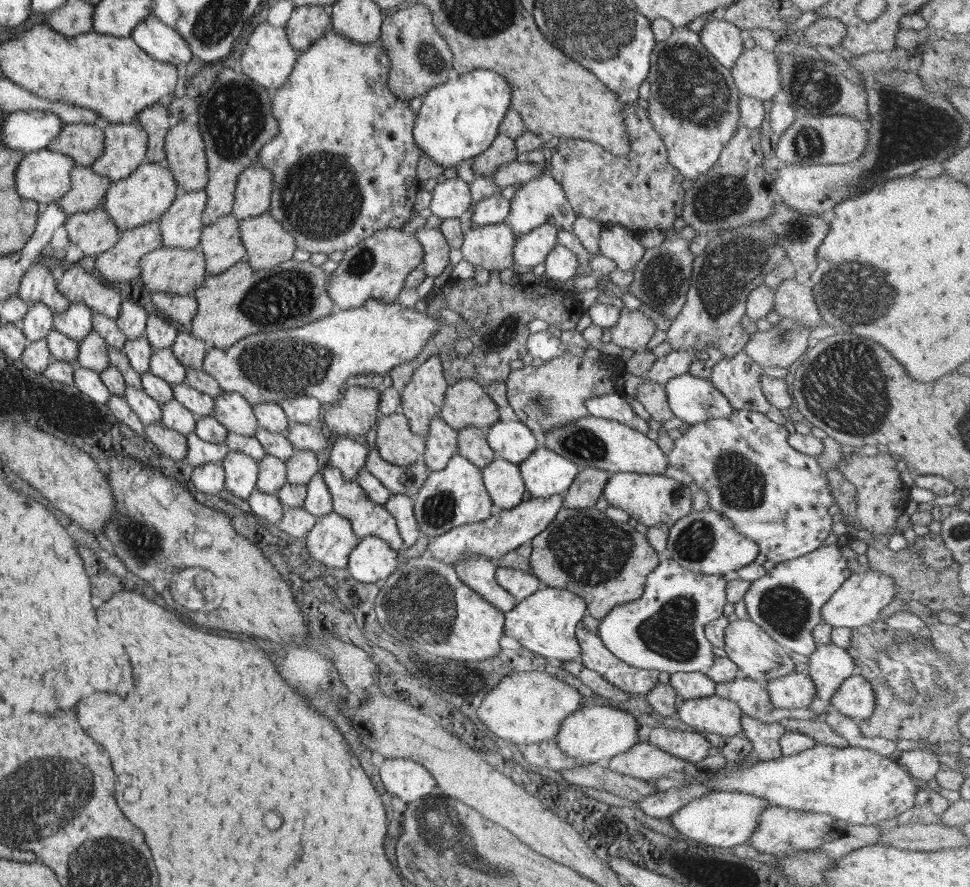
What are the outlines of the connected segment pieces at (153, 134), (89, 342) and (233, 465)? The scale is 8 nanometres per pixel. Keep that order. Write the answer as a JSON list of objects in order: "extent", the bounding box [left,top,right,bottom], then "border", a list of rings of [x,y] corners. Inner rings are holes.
[{"extent":[136,102,170,163],"border":[[[159,102],[151,107],[140,111],[136,122],[149,134],[149,146],[147,159],[149,163],[165,163],[166,140],[168,128],[170,128],[170,118],[168,110]]]},{"extent":[77,329,108,372],"border":[[[92,329],[80,342],[77,356],[78,366],[102,372],[108,365],[108,345],[96,329]]]},{"extent":[222,451,258,500],"border":[[[228,451],[222,465],[225,470],[225,488],[244,500],[257,486],[258,462],[240,451]]]}]

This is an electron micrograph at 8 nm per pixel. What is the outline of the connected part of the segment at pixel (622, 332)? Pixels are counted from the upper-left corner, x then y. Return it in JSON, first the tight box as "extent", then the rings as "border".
{"extent":[610,307,656,350],"border":[[[624,307],[618,322],[610,328],[611,341],[622,349],[640,350],[646,348],[656,329],[654,322],[641,310]]]}

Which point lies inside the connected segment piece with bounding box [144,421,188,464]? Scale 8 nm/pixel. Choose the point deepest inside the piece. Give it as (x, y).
(172, 444)

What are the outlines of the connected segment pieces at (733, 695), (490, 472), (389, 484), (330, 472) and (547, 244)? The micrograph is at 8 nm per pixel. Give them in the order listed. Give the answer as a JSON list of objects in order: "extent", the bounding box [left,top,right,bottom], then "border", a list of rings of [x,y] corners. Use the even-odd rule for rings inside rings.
[{"extent":[715,675,821,723],"border":[[[743,675],[727,683],[718,683],[715,694],[736,702],[744,714],[767,723],[778,723],[783,718],[813,720],[821,715],[809,707],[789,710],[775,708],[765,684]]]},{"extent":[482,457,526,510],"border":[[[496,457],[482,469],[482,474],[496,510],[514,508],[522,502],[526,487],[519,465]]]},{"extent":[365,447,431,497],"border":[[[377,447],[368,448],[365,467],[371,472],[392,494],[405,494],[409,497],[419,491],[419,487],[431,470],[425,464],[417,463],[414,465],[400,466],[393,465],[391,462],[384,460]]]},{"extent":[322,465,404,551],"border":[[[329,465],[325,467],[322,476],[332,497],[333,511],[350,521],[356,536],[360,539],[370,535],[380,537],[395,551],[404,546],[394,516],[386,510],[384,505],[379,505],[376,501],[373,501],[356,480],[347,481],[341,475],[339,468]]]},{"extent":[515,224,558,266],"border":[[[544,224],[530,233],[515,238],[515,264],[538,266],[546,260],[548,253],[557,245],[558,228]]]}]

